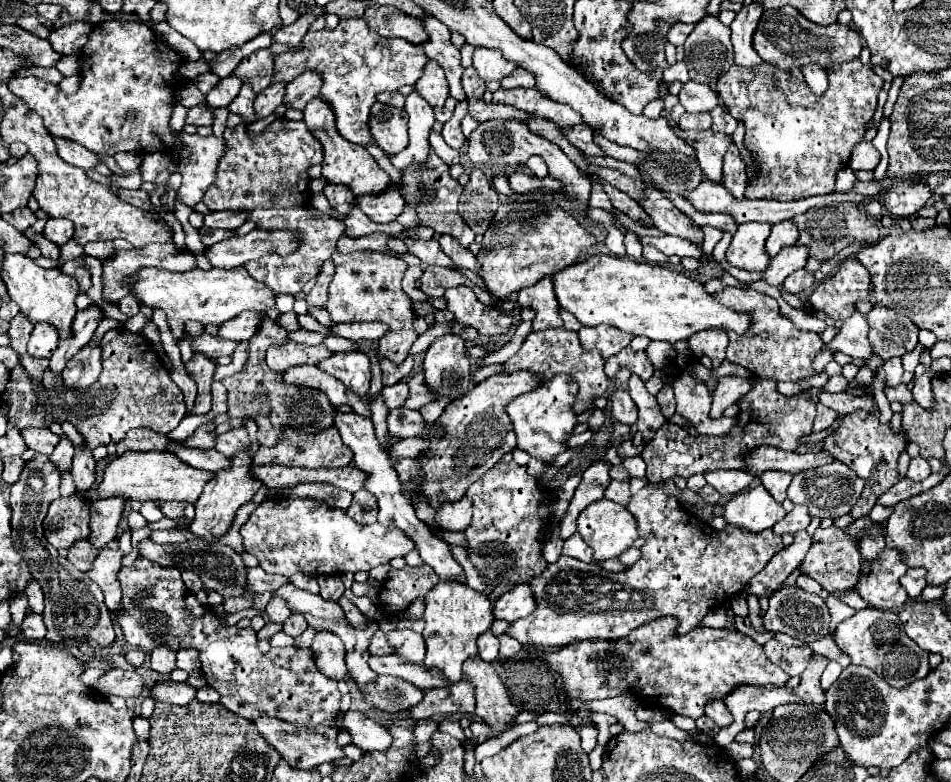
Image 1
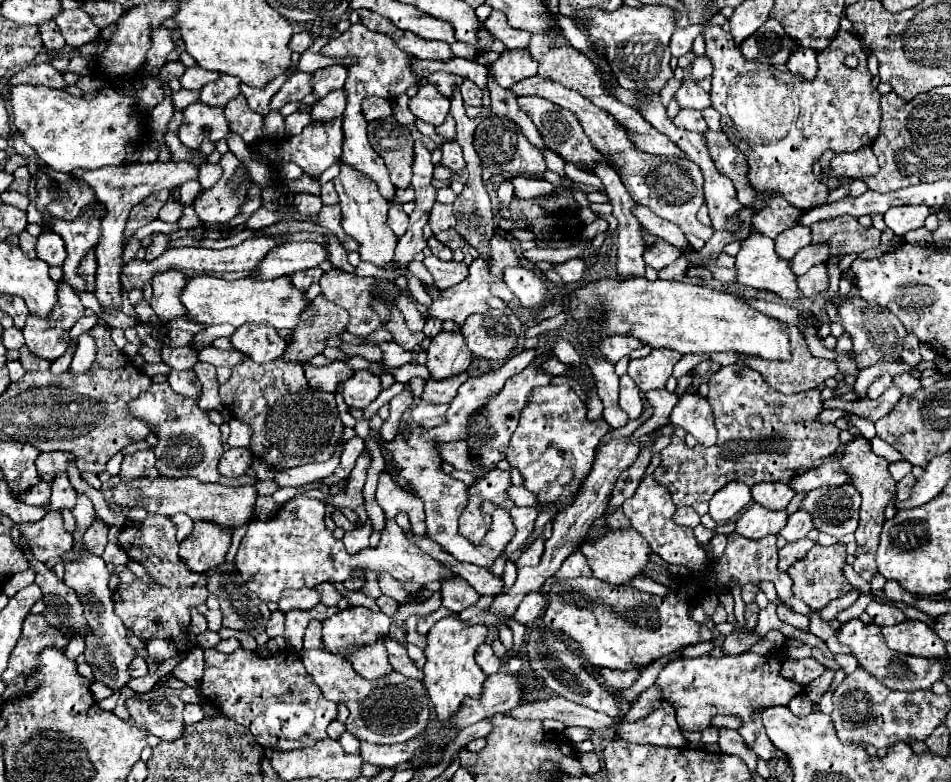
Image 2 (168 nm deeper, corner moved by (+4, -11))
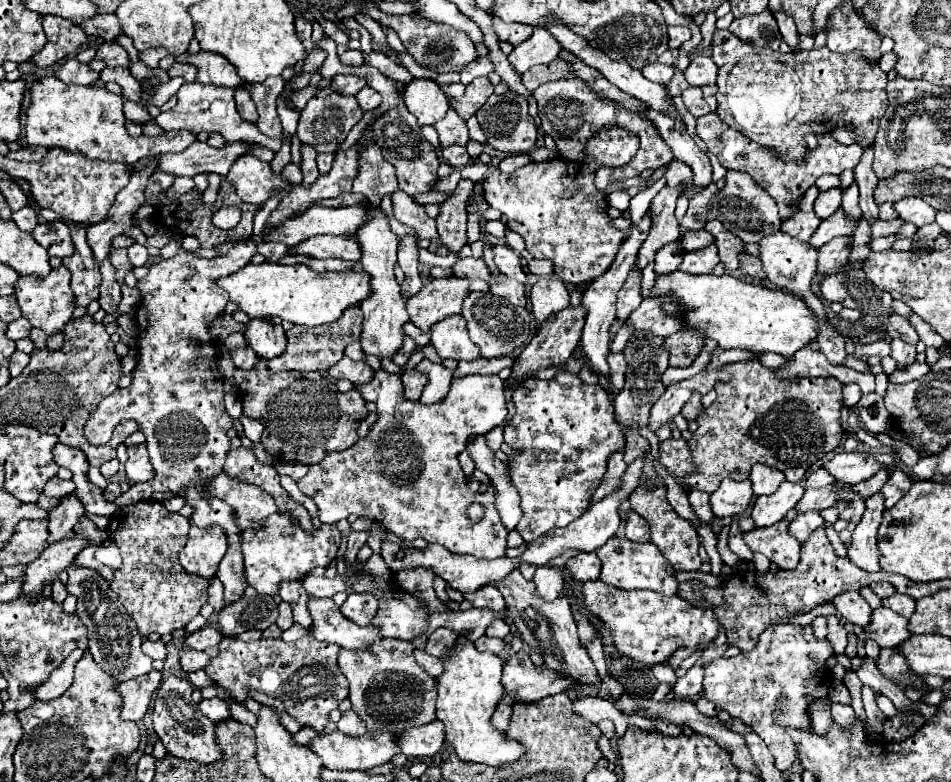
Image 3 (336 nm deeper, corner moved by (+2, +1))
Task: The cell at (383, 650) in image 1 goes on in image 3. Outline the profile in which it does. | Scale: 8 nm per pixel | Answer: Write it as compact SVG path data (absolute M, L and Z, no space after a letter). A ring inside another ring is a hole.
M414 648L412 656L416 658L416 662L430 674L430 676L440 676L442 674L442 660L440 658L434 658L434 656L426 656L426 652Z

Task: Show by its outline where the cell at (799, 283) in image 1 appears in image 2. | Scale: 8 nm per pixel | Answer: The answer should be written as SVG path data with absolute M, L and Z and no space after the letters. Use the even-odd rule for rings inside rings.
M826 264L812 266L804 276L798 278L798 286L804 296L814 296L828 288L828 268Z

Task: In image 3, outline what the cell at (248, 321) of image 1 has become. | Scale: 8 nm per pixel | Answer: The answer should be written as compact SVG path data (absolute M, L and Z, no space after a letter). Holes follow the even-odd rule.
M250 320L244 326L244 336L248 346L266 360L280 356L286 348L284 328L280 324L272 324L270 320Z

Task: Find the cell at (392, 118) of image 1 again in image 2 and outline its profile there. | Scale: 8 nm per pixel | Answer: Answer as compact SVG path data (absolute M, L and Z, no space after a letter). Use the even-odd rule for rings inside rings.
M394 116L374 120L368 124L368 138L372 148L382 156L390 172L390 180L398 190L406 190L412 180L414 138L406 126Z

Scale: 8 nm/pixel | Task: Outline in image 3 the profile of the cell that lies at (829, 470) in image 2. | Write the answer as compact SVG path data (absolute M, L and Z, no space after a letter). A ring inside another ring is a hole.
M840 452L830 462L824 464L824 470L828 470L838 482L858 484L868 480L882 468L884 464L876 462L872 454L860 454L860 452Z

